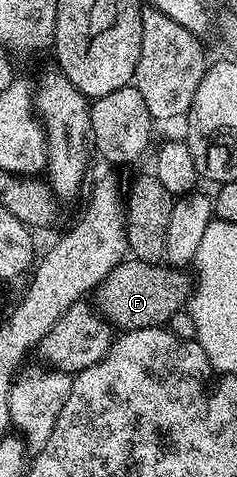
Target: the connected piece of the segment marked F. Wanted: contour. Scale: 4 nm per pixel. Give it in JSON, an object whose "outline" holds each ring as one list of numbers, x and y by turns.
{"outline":[[133,257,125,258,94,290,93,306,109,325,123,332,163,326,170,315,187,304,191,294,191,280,182,273,185,272,168,265,152,265]]}

